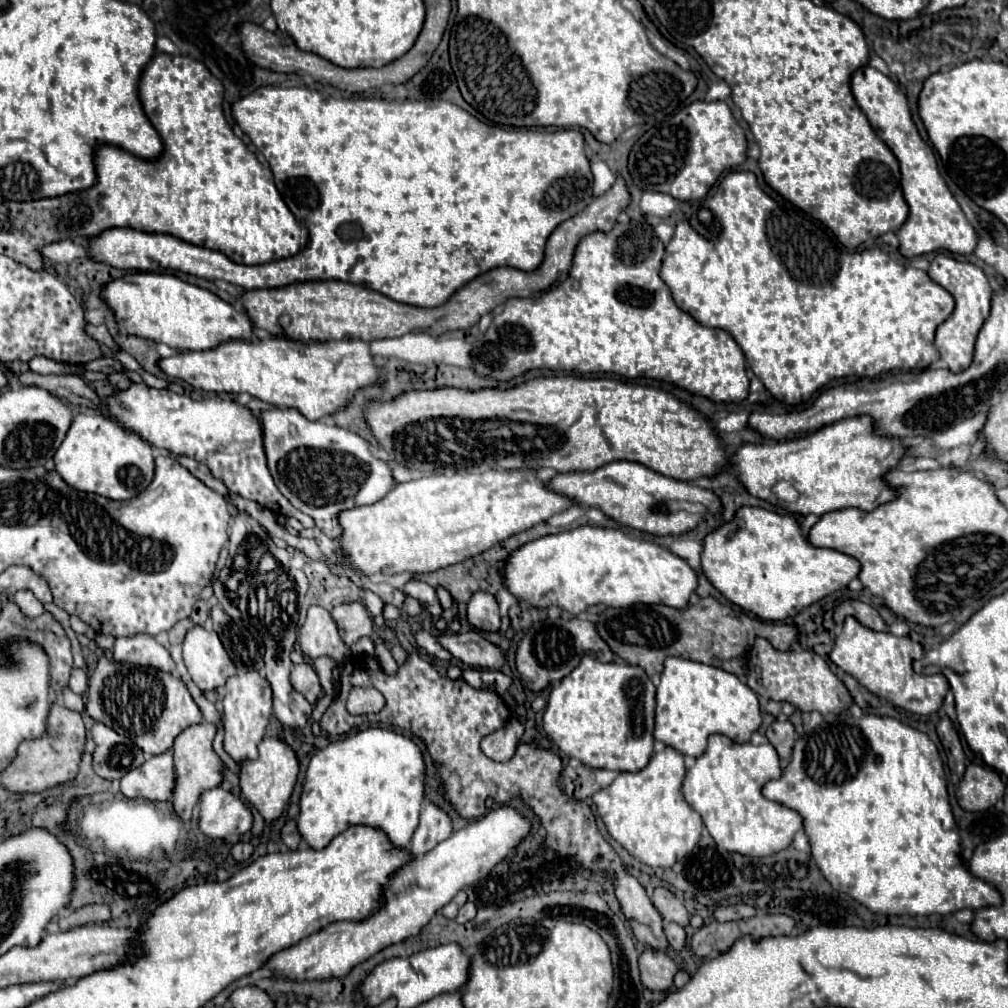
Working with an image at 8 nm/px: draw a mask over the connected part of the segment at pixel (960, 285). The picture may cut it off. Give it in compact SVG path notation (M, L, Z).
M937 253L937 257L931 261L931 267L929 267L927 275L935 283L945 287L955 297L955 303L957 303L955 311L951 313L951 317L945 323L941 323L937 327L935 347L941 353L941 359L947 363L949 371L961 373L973 361L973 349L975 349L977 333L983 327L983 323L985 323L985 319L989 317L989 311L991 311L993 291L991 291L989 279L987 279L987 275L983 273L981 267L977 267L973 263L967 263L967 261L965 263L957 261L955 257L951 257L947 253Z

